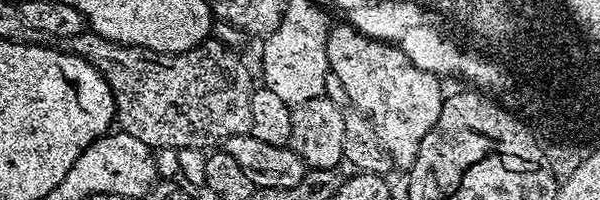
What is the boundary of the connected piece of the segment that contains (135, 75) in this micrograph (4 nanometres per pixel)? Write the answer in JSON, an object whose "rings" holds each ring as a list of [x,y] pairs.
{"rings":[[[84,33],[69,40],[69,50],[92,63],[105,77],[115,98],[121,130],[153,149],[211,149],[234,135],[251,134],[251,75],[238,53],[218,43],[215,37],[176,55],[156,55],[143,47],[123,47],[100,35]]]}

